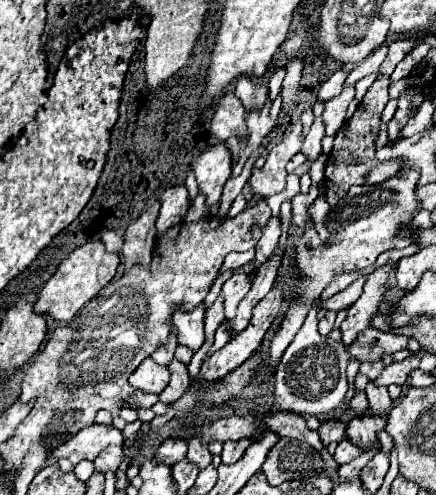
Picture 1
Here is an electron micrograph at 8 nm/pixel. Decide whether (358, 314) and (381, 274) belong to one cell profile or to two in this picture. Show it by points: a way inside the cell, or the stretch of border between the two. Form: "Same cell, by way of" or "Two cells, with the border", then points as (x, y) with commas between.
Same cell, by way of (375, 297)

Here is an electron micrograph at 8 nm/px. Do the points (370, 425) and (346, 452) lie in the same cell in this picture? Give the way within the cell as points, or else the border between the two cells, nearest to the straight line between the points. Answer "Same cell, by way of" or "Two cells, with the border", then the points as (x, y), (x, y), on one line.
Two cells, with the border (346, 437), (348, 440), (350, 440), (350, 442), (353, 442), (356, 446), (362, 447), (365, 451)

